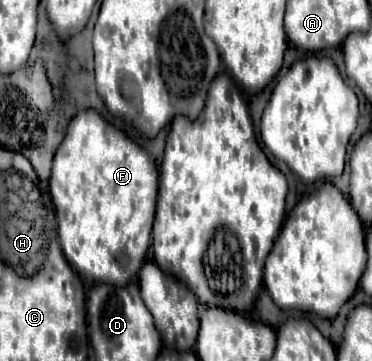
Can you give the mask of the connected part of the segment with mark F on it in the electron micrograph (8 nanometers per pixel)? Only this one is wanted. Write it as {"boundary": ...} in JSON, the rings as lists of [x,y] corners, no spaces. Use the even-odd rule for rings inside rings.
{"boundary":[[[86,109],[72,117],[66,135],[54,155],[50,177],[50,196],[58,217],[58,241],[60,247],[78,275],[86,275],[94,281],[126,285],[138,275],[144,263],[152,237],[152,219],[158,193],[158,169],[132,137],[108,123],[98,111]],[[126,253],[130,263],[126,269],[118,265],[118,255]]]}

